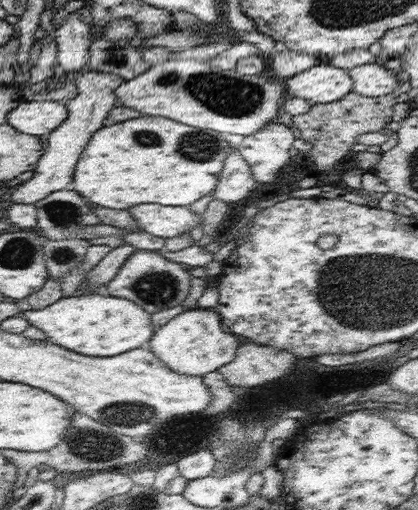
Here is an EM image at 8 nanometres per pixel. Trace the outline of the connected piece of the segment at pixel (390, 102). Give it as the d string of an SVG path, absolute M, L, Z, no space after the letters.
M352 90L338 101L329 104L312 104L308 113L292 117L293 129L303 141L313 144L313 149L309 152L315 159L316 168L323 173L328 171L336 173L335 167L347 161L346 155L351 151L359 135L381 132L391 121L395 104L397 99L392 94L371 98Z

